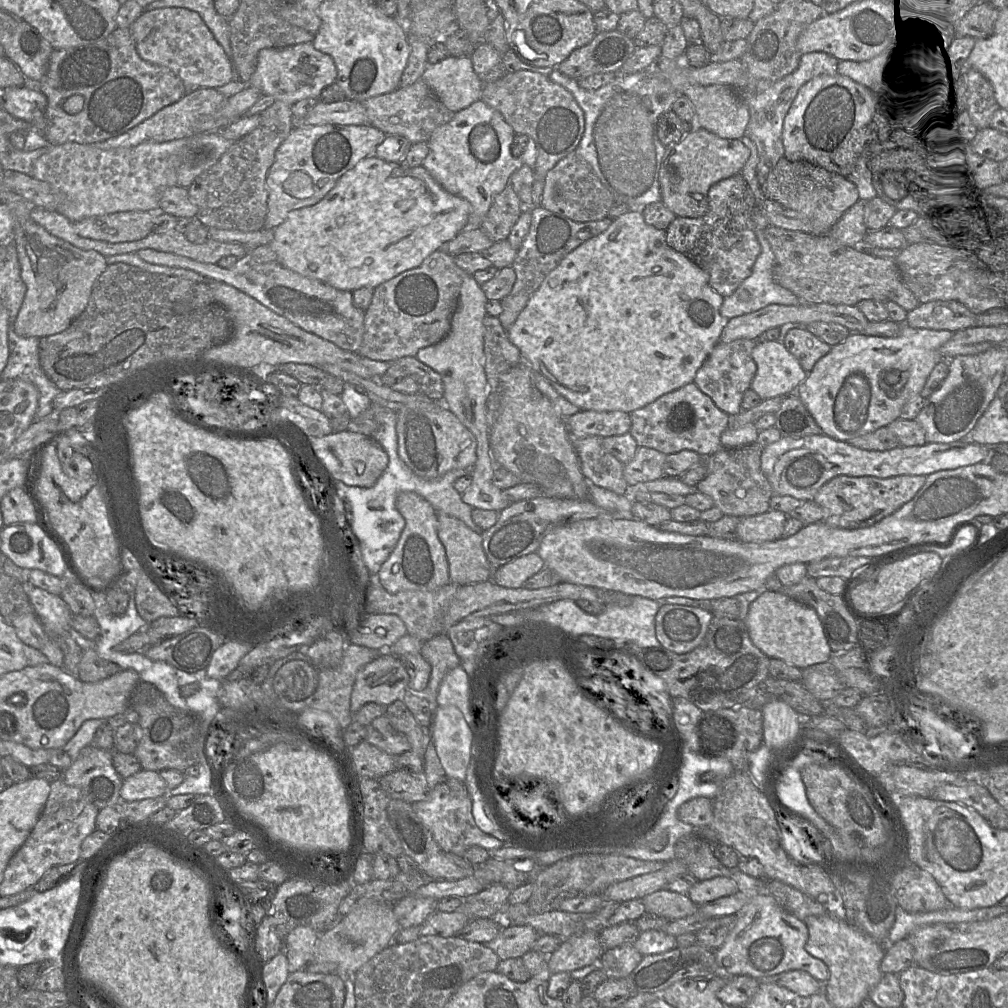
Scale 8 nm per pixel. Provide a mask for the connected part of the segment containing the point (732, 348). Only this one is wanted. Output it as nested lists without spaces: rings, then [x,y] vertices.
[[[737,339],[729,343],[718,343],[696,373],[693,383],[710,397],[714,404],[730,417],[741,411],[743,394],[751,386],[757,366],[752,358],[755,340]]]

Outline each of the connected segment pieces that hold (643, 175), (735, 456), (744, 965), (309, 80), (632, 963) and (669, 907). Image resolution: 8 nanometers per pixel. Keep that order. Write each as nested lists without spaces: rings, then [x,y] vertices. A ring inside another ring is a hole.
[[[650,65],[640,72],[618,75],[597,90],[582,88],[578,80],[564,75],[557,68],[553,68],[549,78],[566,88],[582,109],[585,119],[584,133],[575,151],[591,166],[600,181],[609,189],[614,202],[627,204],[631,210],[643,209],[651,203],[661,201],[658,172],[665,146],[656,135],[656,121],[662,113],[671,110],[672,104],[680,95],[662,72],[655,72]]]
[[[752,443],[738,448],[721,448],[705,458],[706,476],[694,488],[714,501],[724,515],[739,518],[763,514],[770,510],[773,490],[761,469],[762,447]]]
[[[771,894],[752,896],[748,903],[736,913],[736,924],[725,939],[723,945],[715,951],[718,973],[726,976],[750,976],[756,980],[789,971],[804,971],[823,985],[829,979],[829,969],[820,959],[811,956],[805,950],[808,940],[806,924],[787,912]]]
[[[307,42],[283,48],[262,49],[258,53],[256,69],[247,84],[259,89],[263,95],[271,95],[276,100],[293,105],[304,98],[319,98],[321,91],[336,82],[336,78],[337,69],[333,58],[329,54],[317,50],[312,42]]]
[[[622,945],[606,950],[598,962],[607,978],[626,979],[638,966],[643,956],[634,945]]]
[[[667,889],[653,892],[643,899],[646,913],[651,913],[669,921],[685,918],[698,912],[687,894],[675,893]]]

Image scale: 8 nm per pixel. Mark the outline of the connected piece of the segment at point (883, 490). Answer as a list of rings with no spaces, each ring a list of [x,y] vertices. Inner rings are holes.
[[[840,475],[824,484],[813,501],[827,515],[827,525],[834,528],[865,528],[882,520],[910,501],[923,487],[927,476],[902,475],[890,478],[872,476],[851,477]]]

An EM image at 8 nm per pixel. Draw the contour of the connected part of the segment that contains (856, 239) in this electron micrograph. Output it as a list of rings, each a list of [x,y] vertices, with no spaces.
[[[859,201],[832,227],[830,236],[839,244],[863,250],[869,230],[865,222],[866,203]]]

